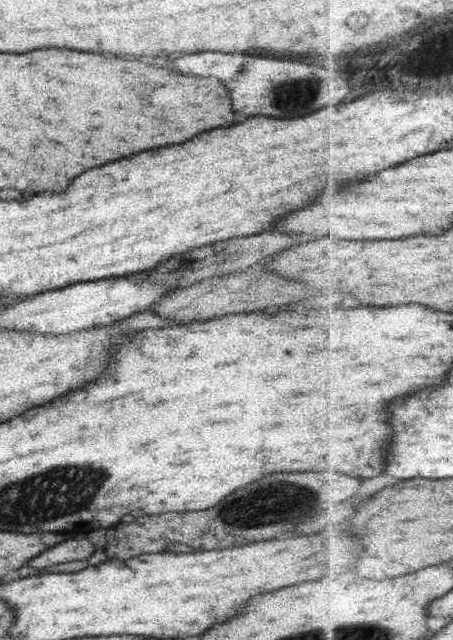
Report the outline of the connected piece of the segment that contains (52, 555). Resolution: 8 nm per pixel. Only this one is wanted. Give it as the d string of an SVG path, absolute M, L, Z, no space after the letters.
M87 538L83 539L68 539L61 541L59 545L43 551L41 555L29 559L29 567L35 569L43 569L49 565L57 565L57 563L67 563L67 561L79 561L87 559L93 554L96 548Z

